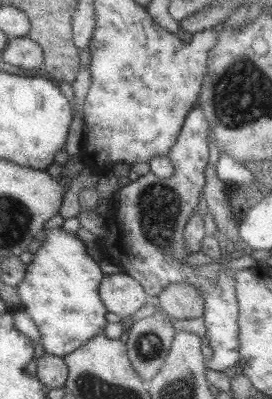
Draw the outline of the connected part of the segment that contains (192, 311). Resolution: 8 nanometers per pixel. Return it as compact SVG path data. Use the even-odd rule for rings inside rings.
M189 282L166 286L157 296L156 302L170 318L201 318L204 313L203 295Z

